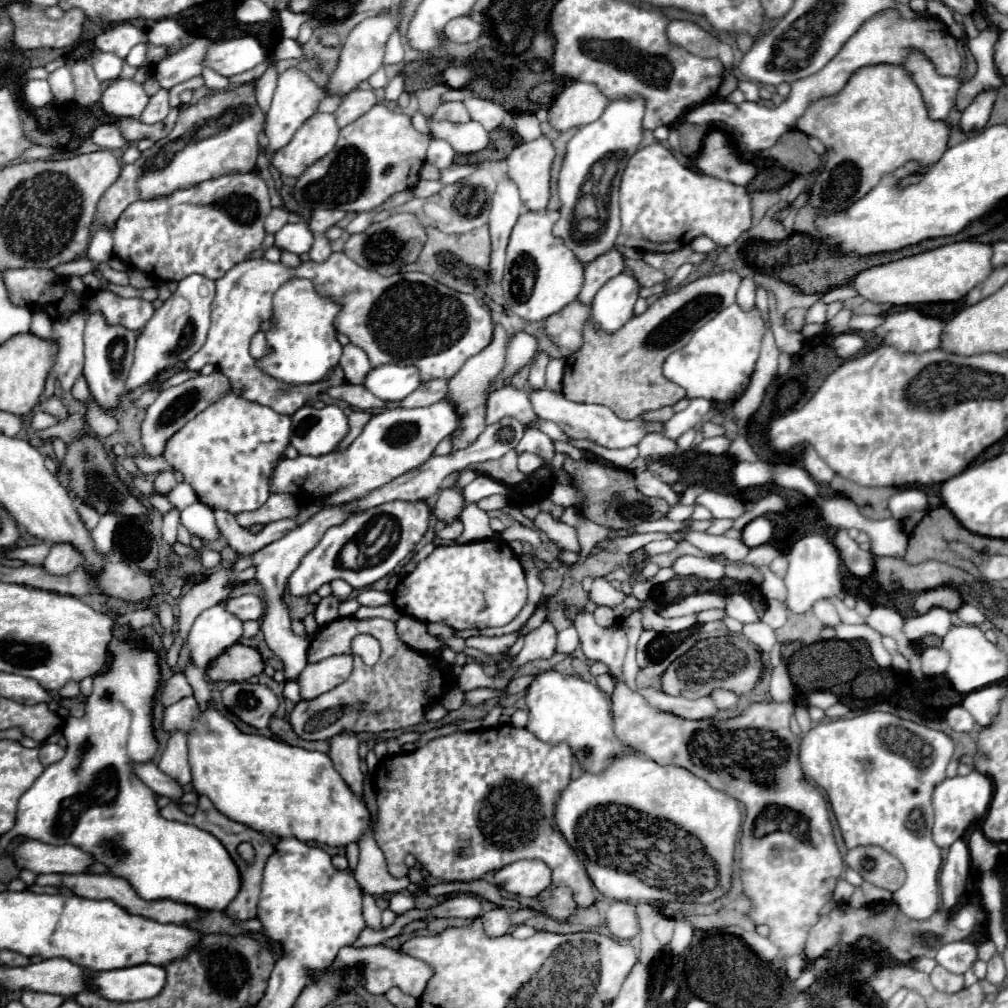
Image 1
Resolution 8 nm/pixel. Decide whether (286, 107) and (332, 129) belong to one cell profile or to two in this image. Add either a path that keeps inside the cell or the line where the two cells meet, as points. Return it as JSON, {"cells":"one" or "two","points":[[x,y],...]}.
{"cells":"two","points":[[270,160],[278,150],[281,150],[290,142],[294,134],[300,129],[300,126],[316,113]]}

